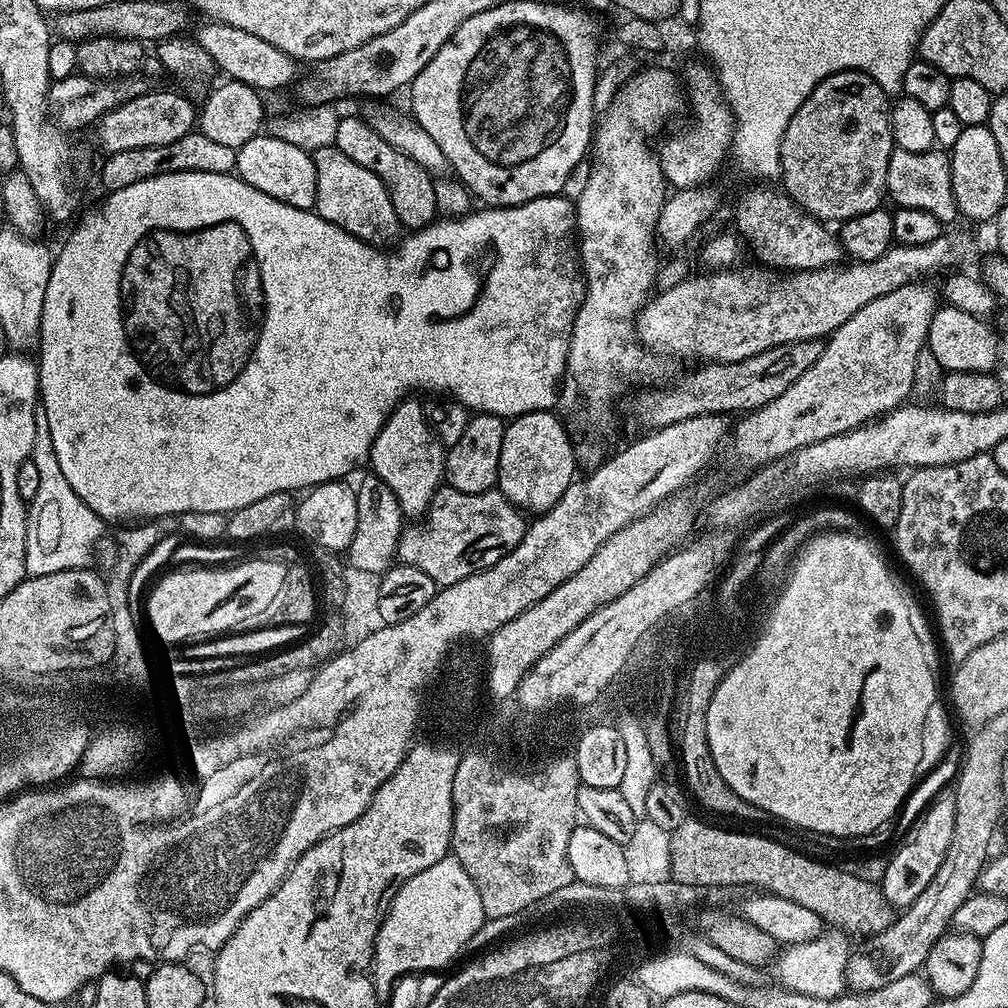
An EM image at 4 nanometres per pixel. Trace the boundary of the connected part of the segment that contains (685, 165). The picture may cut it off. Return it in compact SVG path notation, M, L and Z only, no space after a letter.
M707 63L704 64L690 65L688 80L686 76L686 100L692 103L692 116L696 119L696 125L685 136L676 136L658 148L664 179L673 189L709 183L715 177L712 175L719 170L724 155L727 157L732 147L732 109L728 107L724 93L714 79L713 69Z

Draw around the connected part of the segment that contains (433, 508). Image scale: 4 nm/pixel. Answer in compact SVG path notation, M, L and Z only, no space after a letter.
M447 486L441 487L422 522L409 523L400 533L396 560L422 570L422 574L430 574L438 586L462 582L462 578L481 568L494 566L494 562L523 542L526 531L523 514L499 490L462 494Z

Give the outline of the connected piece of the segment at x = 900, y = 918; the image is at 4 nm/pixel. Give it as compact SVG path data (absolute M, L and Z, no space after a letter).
M964 764L960 768L960 777L956 780L954 795L956 798L956 821L954 838L950 838L950 850L938 866L938 874L918 894L915 902L907 910L901 911L886 930L876 936L867 937L860 949L848 957L846 966L847 987L854 992L869 992L895 982L897 978L906 978L906 974L920 972L926 958L934 946L949 931L954 910L971 896L980 872L990 859L988 843L992 840L992 831L1002 816L997 805L998 789L1002 787L1002 778L992 766L971 768Z

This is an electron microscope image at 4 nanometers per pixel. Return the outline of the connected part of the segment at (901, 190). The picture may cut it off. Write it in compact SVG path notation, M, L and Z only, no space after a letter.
M893 147L890 166L886 170L886 186L887 195L893 200L893 205L934 214L934 218L938 218L944 226L948 226L952 219L957 219L952 162L947 151L933 150L922 154L910 154L910 150Z

